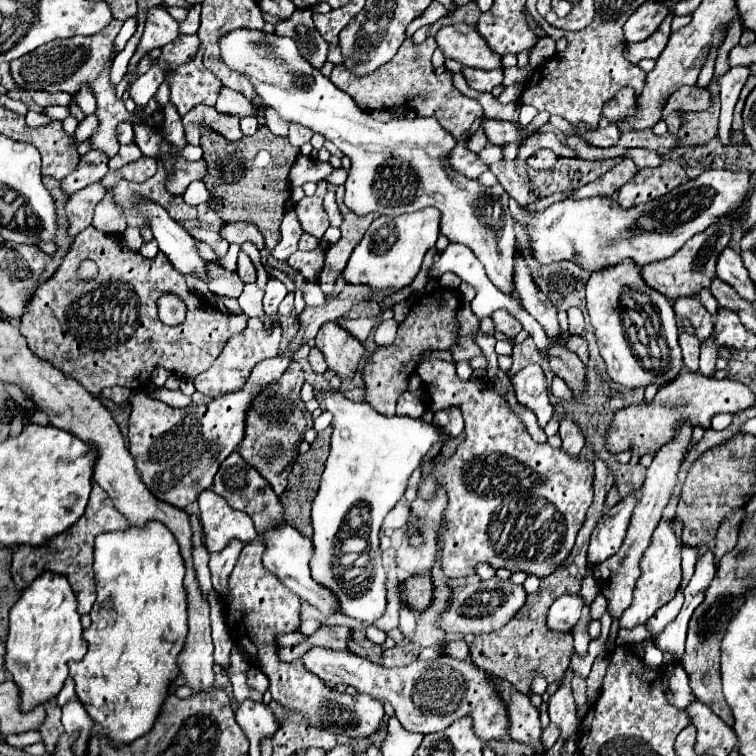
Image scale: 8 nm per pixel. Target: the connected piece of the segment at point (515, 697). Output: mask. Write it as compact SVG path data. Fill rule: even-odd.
M503 680L503 688L511 688L511 704L507 704L507 716L511 716L511 738L523 744L533 744L535 752L545 754L541 748L541 724L537 708L531 704L529 696L515 692L513 684L507 684L507 680Z

